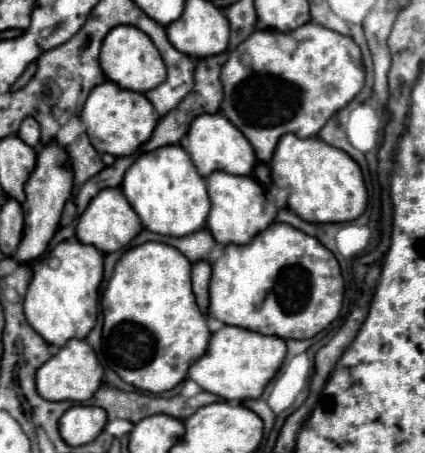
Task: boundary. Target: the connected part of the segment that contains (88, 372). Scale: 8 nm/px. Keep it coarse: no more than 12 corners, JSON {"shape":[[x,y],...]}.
{"shape":[[72,339],[38,369],[48,401],[88,401],[104,371]]}

